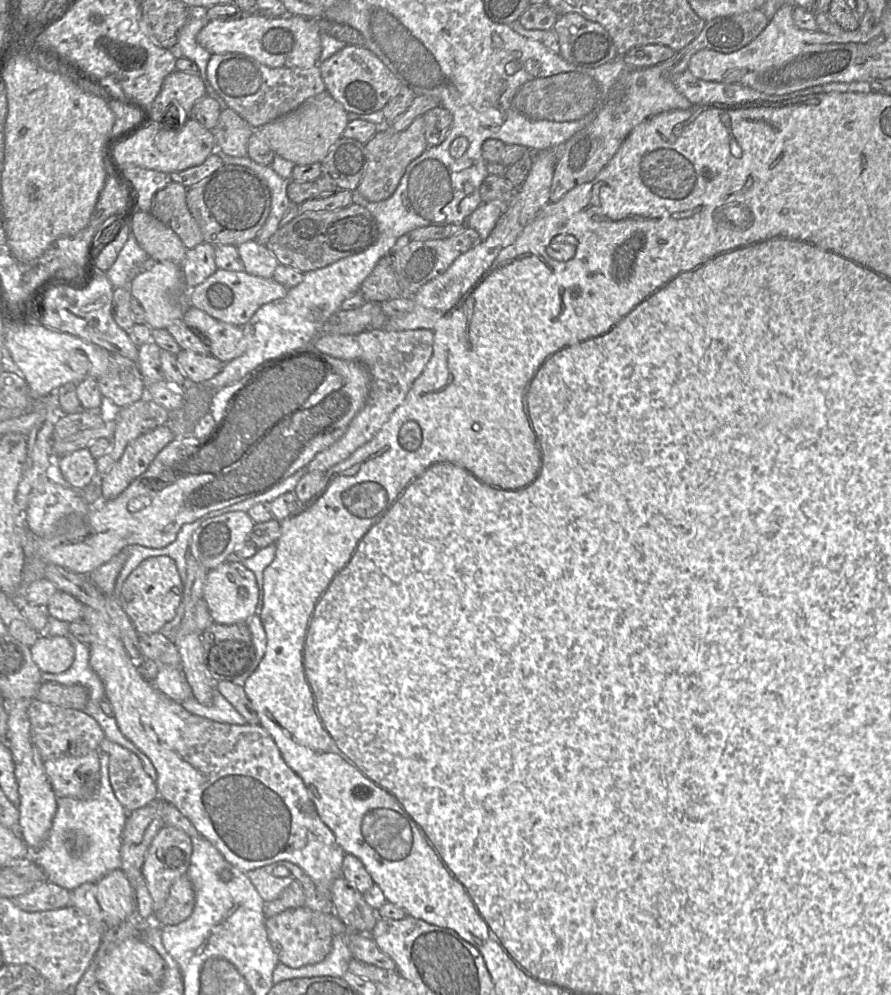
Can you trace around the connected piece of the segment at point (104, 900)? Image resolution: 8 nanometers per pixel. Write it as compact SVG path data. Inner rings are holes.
M122 869L108 873L96 883L96 898L106 929L119 925L136 912L134 890Z

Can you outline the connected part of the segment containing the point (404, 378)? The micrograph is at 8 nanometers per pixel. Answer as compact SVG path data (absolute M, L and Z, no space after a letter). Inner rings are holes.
M375 329L354 335L323 335L314 341L313 346L334 358L362 364L370 375L369 395L364 407L352 419L344 435L330 447L318 453L306 466L307 472L325 473L369 442L394 410L402 404L412 384L423 372L432 356L433 331Z

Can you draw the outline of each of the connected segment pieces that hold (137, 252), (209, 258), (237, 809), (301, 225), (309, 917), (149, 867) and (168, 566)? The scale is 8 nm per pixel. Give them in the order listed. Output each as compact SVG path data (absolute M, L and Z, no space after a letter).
M130 232L115 263L106 272L113 287L129 288L132 280L144 271L144 264L148 257L147 253L138 244L134 234Z
M207 242L187 251L182 271L188 290L195 288L218 270L215 251L216 246Z
M83 605L82 620L90 626L92 632L92 642L88 644L90 649L90 667L103 683L105 699L111 704L113 717L122 734L143 752L154 765L157 773L156 785L159 793L158 799L173 804L192 822L199 834L206 838L222 854L227 862L242 872L248 872L278 861L288 861L299 866L315 883L318 892L324 897L329 897L331 900L332 883L339 876L343 876L341 867L345 852L336 842L331 830L320 819L316 806L308 789L304 785L303 780L287 766L280 754L279 748L270 734L261 725L251 725L248 723L245 725L219 723L190 713L182 704L167 697L153 685L153 682L148 681L141 674L139 667L129 658L124 644L119 637L118 630L111 624L106 613L100 613L89 606Z
M352 202L336 210L300 212L277 229L267 247L279 264L305 273L366 250L376 241L377 235L374 216L365 207Z
M305 906L266 918L265 927L279 962L288 967L300 968L320 963L332 950L333 934L321 921L314 919L314 911Z
M164 826L160 829L151 842L142 867L142 873L153 901L154 913L164 906L172 883L187 873L192 849L191 838L183 830L172 826Z
M152 556L142 561L125 580L119 602L139 635L160 632L176 615L183 597L183 582L175 561L167 556Z

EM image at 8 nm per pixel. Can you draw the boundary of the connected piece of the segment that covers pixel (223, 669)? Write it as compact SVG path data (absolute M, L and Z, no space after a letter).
M213 622L201 639L204 665L214 682L232 681L250 669L255 648L246 622Z

